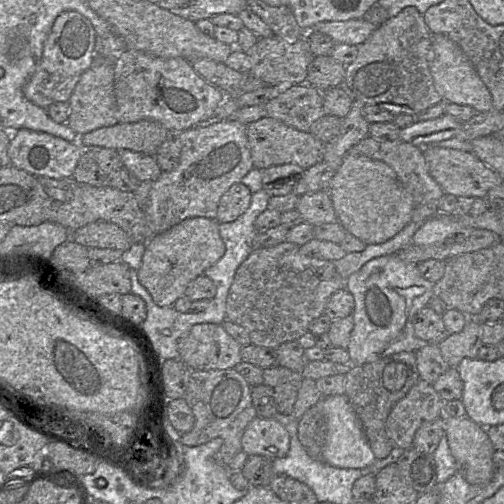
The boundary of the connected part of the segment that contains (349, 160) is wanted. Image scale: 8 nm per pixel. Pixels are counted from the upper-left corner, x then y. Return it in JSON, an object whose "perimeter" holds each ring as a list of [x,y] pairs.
{"perimeter":[[[347,153],[329,183],[328,193],[337,221],[367,246],[391,239],[412,222],[410,194],[393,169],[381,161]]]}

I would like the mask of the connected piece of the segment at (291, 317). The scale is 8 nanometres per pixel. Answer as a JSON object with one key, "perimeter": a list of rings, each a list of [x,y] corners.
{"perimeter":[[[293,243],[254,249],[238,267],[229,288],[226,320],[245,328],[252,344],[276,349],[306,334],[311,321],[324,314],[330,297],[344,282],[333,262],[304,255]]]}

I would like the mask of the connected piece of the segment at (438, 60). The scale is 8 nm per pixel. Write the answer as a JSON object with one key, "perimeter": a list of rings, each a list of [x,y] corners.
{"perimeter":[[[432,34],[432,61],[430,72],[434,87],[442,101],[472,107],[476,112],[492,110],[492,97],[472,63],[461,48],[444,34]]]}

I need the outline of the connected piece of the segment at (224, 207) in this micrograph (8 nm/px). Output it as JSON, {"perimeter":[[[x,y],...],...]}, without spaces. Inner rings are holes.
{"perimeter":[[[242,183],[233,184],[221,197],[215,221],[218,224],[233,222],[249,208],[252,193]]]}

